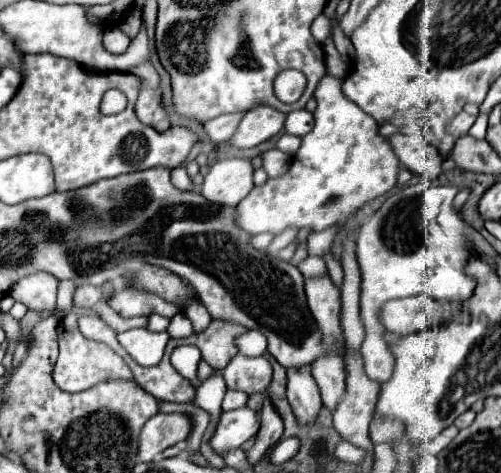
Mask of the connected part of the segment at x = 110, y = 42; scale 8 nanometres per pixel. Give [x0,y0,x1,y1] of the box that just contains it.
[103,27,129,53]

